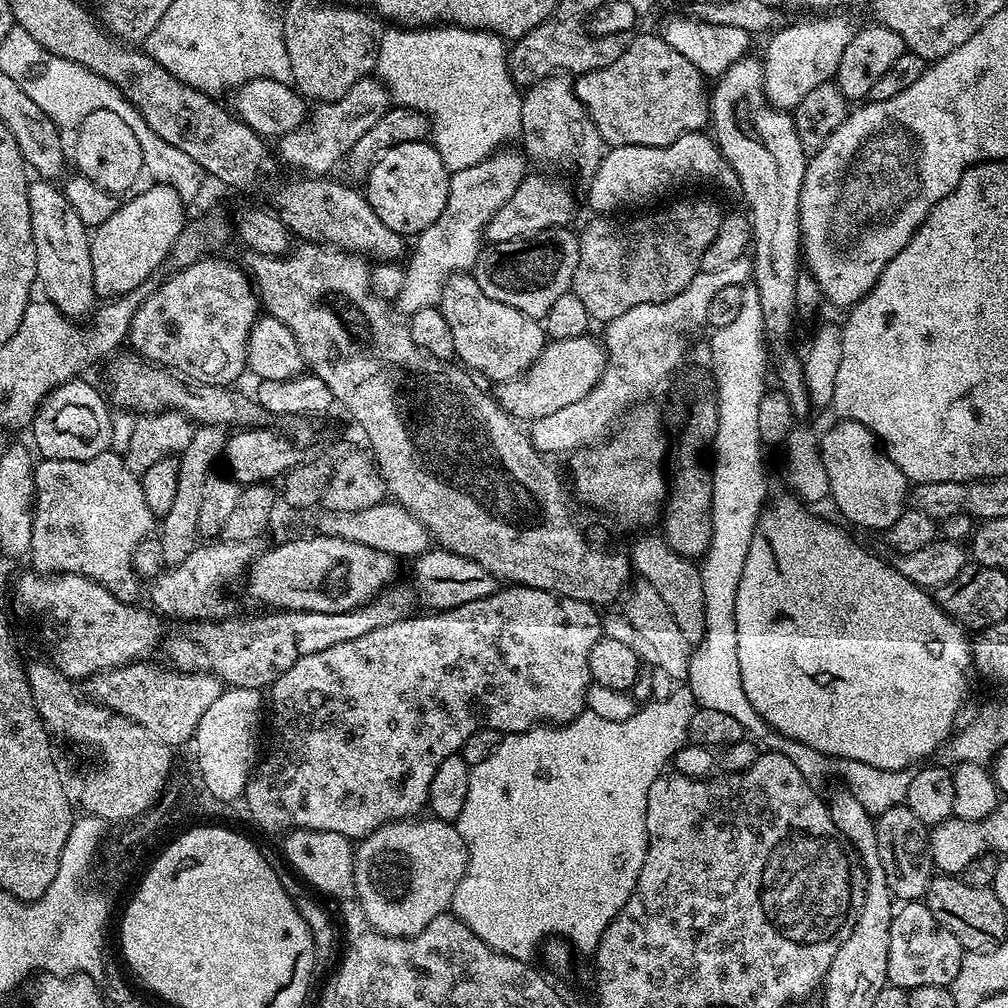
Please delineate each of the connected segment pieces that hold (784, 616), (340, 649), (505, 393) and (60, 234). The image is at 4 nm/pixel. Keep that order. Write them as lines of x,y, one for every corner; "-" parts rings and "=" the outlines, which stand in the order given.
784,494
781,500
770,504
761,511
752,528
750,548
742,566
742,578
736,587
738,666
742,674
742,690
746,690
750,706
754,706
756,713
768,723
772,731
810,746
821,757
833,755
832,757
837,756
841,760
866,762
870,766
878,766
891,772
908,770
919,765
919,760
923,756
931,757
953,735
957,727
956,715
959,714
960,707
964,704
964,695
968,692
968,668
970,672
973,667
970,636
964,633
967,632
965,625
946,615
925,589
910,582
910,578
903,576
889,561
887,564
882,557
867,552
838,525
815,516
812,513
815,511
809,510
795,496
=
504,586
486,598
478,598
478,602
466,602
457,608
420,614
424,616
413,614
407,620
399,620
390,626
378,626
360,638
338,642
338,646
330,646
330,650
318,650
318,654
298,658
298,662
294,662
294,666
290,666
290,670
286,670
286,674
282,674
270,688
272,733
268,736
268,749
265,752
263,749
258,763
253,767
242,797
243,803
248,803
249,814
256,819
258,827
268,832
284,834
294,828
309,828
342,834
353,842
359,842
385,824
423,813
428,802
430,781
438,766
442,766
446,758
457,755
466,738
470,738
470,734
479,728
492,728
501,734
527,732
537,726
563,726
585,711
584,695
590,689
588,655
594,642
598,642
602,635
600,616
595,611
597,609
591,604
555,596
546,590
=
589,334
578,338
548,340
538,359
521,376
495,385
494,397
497,403
513,421
533,422
579,399
585,399
599,382
606,365
603,343
597,337
595,340
594,336
=
36,178
28,185
30,230
34,234
36,251
36,279
39,287
44,287
48,295
45,297
59,312
69,318
87,317
98,304
94,270
90,262
90,229
84,225
82,218
78,218
78,210
70,206
63,191
52,184
55,183
51,179

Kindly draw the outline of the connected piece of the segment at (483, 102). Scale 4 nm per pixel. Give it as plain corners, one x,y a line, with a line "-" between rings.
388,26
380,33
375,75
380,83
387,88
393,105
402,108
413,108
428,117
430,142
438,150
438,154
448,168
449,173
466,170
466,166
478,166
478,162
487,160
503,145
500,144
503,140
508,140
511,136
514,136
514,138
520,136
520,101
522,92
512,80
512,74
508,66
509,49
507,47
504,48
503,39
505,40
505,37
496,32
485,32
475,28
457,28
455,26

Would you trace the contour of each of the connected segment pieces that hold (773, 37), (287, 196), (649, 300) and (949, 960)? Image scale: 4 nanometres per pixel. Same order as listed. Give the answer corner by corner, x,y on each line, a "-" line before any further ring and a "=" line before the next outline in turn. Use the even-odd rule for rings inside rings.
824,14
808,19
812,20
802,24
785,23
767,37
768,53
762,56
764,95
773,108
795,110
798,102
802,102
814,86
829,83
835,77
838,62
842,62
842,54
853,38
854,27
844,14
=
332,178
296,179
300,180
292,180
289,184
282,185
272,196
273,202
276,203
275,211
280,221
288,227
289,233
296,235
297,232
301,241
331,244
334,248
343,248
346,252
354,252
376,262
396,262
405,255
405,237
399,232
390,230
390,226
386,226
386,222
382,222
382,218
374,214
367,195
363,191
355,192
354,189
347,188
346,185
339,184
336,180
328,180
=
680,200
669,208
660,208
649,216
636,216
633,220
615,220
612,214
600,214
579,233
580,253
574,270
571,291
586,306
586,314
593,321
607,322
626,314
634,306
657,304
674,298
700,271
702,254
710,246
720,229
722,211
712,200
=
904,902
895,909
890,926
888,984
911,990
918,986
951,986
962,966
964,947
946,926
934,918
924,902

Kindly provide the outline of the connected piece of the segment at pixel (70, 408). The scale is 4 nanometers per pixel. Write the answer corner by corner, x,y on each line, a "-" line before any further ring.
80,379
68,380
49,392
32,418
31,443
34,448
36,443
35,451
40,451
39,455
45,460
89,460
113,447
109,401
100,397
94,385

